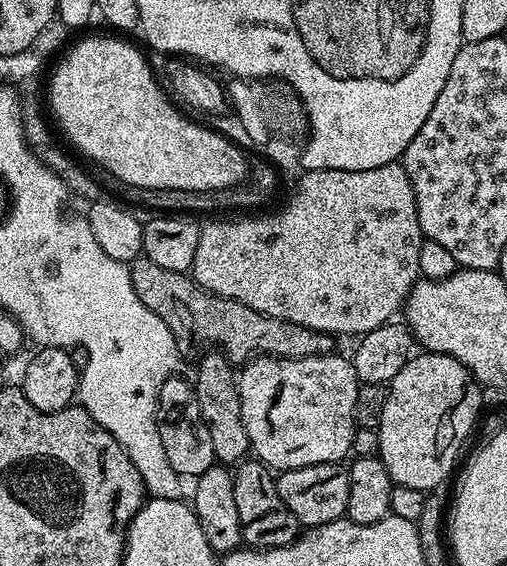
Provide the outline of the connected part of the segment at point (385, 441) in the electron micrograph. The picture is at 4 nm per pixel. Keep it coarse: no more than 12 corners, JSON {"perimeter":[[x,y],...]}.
{"perimeter":[[451,355],[389,383],[378,455],[399,487],[451,478],[483,410]]}

